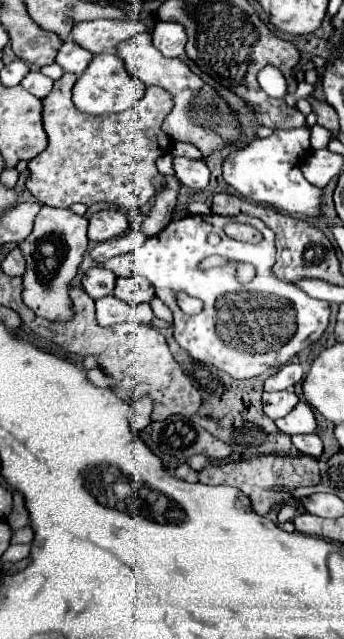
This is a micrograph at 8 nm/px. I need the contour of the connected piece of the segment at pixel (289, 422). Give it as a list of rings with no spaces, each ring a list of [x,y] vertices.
[[[300,401],[290,415],[276,421],[276,427],[286,435],[298,435],[298,433],[314,433],[316,419],[312,413],[312,407],[306,401]]]

